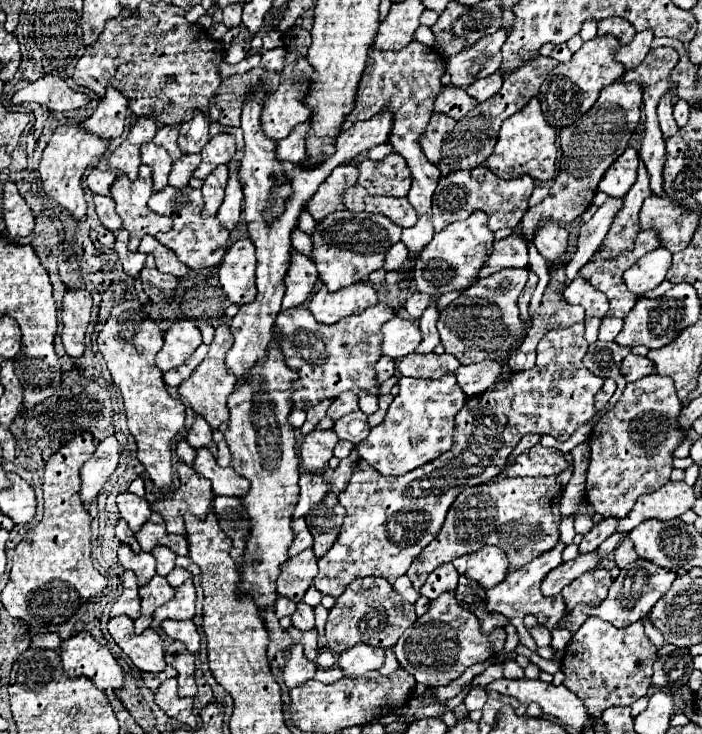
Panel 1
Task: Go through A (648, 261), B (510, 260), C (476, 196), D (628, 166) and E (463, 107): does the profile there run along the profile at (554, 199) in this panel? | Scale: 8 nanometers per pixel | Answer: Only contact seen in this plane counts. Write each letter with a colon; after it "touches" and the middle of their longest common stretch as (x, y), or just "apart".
A: apart
B: touches (523, 239)
C: touches (523, 215)
D: touches (608, 166)
E: apart

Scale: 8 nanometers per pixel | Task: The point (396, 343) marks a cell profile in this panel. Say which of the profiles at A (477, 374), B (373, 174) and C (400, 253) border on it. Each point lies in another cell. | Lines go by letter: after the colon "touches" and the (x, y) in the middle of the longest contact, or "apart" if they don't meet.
A: apart
B: apart
C: apart

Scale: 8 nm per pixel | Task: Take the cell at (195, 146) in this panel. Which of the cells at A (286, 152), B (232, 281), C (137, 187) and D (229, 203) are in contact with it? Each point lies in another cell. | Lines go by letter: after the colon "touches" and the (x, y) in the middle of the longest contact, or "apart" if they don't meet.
A: apart
B: apart
C: apart
D: apart

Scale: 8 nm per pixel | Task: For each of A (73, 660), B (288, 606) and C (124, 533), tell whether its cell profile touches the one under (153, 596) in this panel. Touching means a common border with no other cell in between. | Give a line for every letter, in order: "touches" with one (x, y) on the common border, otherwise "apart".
A: apart
B: apart
C: apart

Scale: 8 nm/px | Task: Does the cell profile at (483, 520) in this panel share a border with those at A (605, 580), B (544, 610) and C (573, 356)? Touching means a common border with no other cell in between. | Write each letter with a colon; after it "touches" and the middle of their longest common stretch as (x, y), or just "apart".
A: apart
B: touches (534, 558)
C: touches (445, 519)

